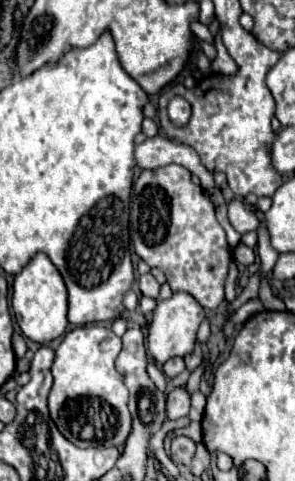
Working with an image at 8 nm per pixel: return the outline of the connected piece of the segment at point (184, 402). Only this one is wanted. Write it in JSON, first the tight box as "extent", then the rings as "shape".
{"extent":[166,387,190,419],"shape":[[[176,387],[174,391],[168,393],[168,397],[166,397],[168,419],[186,417],[188,409],[190,409],[190,393],[186,391],[186,387]]]}

